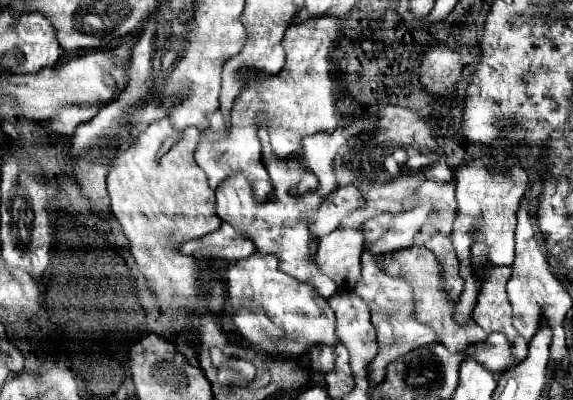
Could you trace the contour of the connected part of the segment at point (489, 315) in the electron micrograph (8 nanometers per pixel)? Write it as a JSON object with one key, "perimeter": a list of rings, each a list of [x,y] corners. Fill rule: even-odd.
{"perimeter":[[[510,268],[484,270],[478,304],[474,308],[474,322],[488,332],[502,332],[512,346],[514,362],[520,364],[528,354],[528,344],[520,334],[516,334],[512,326],[512,308],[506,296],[508,280],[510,280]]]}

